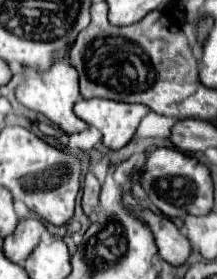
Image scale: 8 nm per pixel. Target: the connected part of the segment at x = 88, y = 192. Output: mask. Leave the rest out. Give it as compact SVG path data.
M87 172L87 186L83 186L83 210L87 216L91 216L91 208L99 202L99 180L93 176L93 172Z

